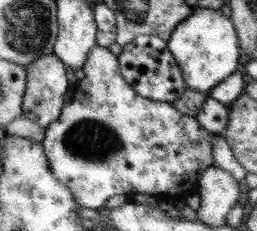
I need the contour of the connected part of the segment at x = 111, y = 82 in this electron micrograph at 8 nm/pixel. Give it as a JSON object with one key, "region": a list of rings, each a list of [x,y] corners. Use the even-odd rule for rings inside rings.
{"region":[[[96,44],[90,49],[90,53],[86,57],[86,63],[83,64],[81,71],[83,71],[84,78],[79,81],[74,88],[76,95],[62,108],[62,113],[58,119],[44,129],[45,137],[43,137],[43,140],[40,142],[43,151],[46,153],[46,157],[50,159],[50,167],[54,173],[54,177],[71,191],[74,195],[74,201],[78,203],[79,207],[99,210],[103,207],[105,201],[107,201],[109,197],[113,197],[113,195],[132,195],[135,193],[143,193],[154,197],[163,195],[164,197],[174,199],[183,197],[190,198],[197,188],[199,175],[201,175],[203,170],[213,165],[210,142],[212,137],[215,136],[214,133],[207,133],[207,129],[203,129],[203,127],[199,125],[197,118],[179,113],[177,109],[171,107],[171,104],[151,101],[135,93],[133,87],[122,77],[118,56],[113,55],[107,48],[101,45]],[[153,147],[165,150],[165,155],[163,155],[163,157],[156,157],[153,151],[151,151]]]}

